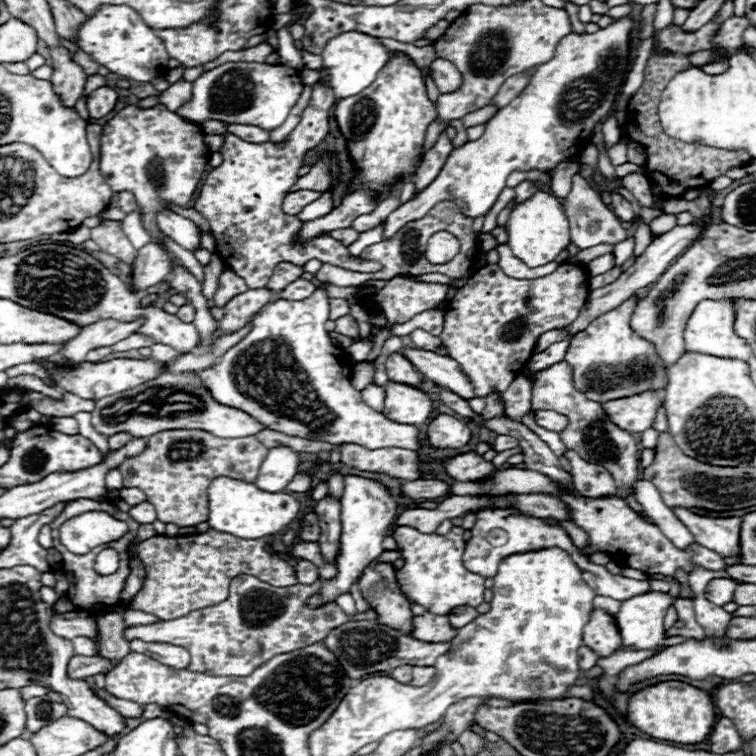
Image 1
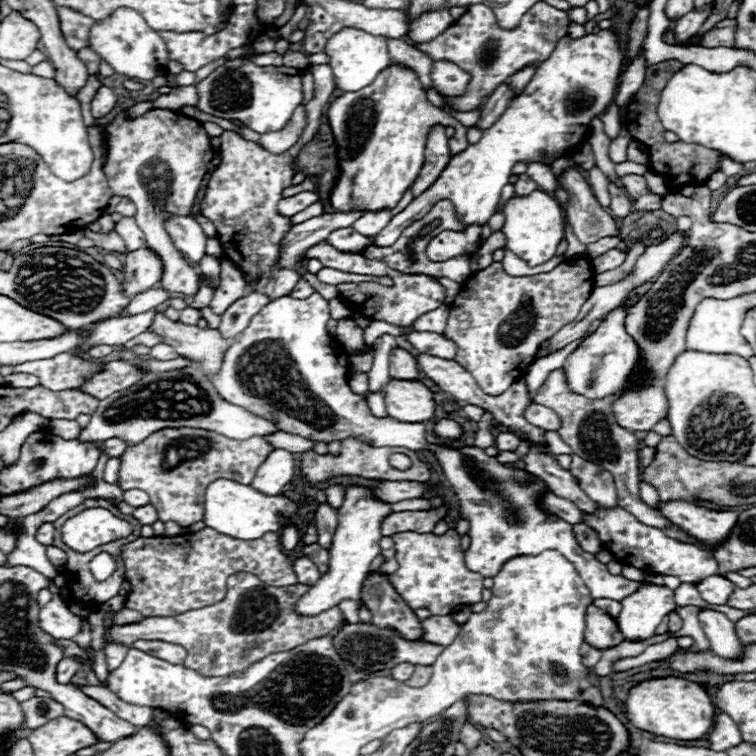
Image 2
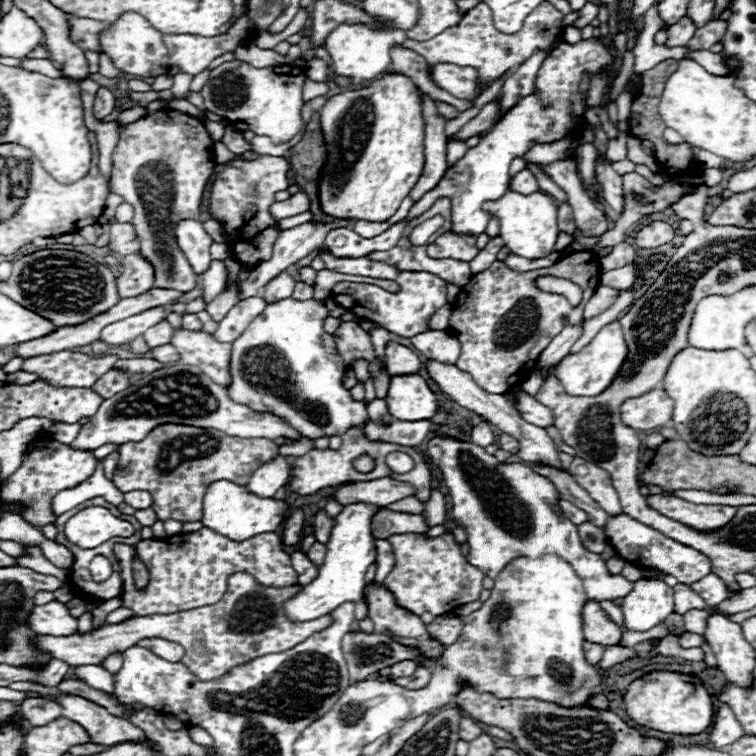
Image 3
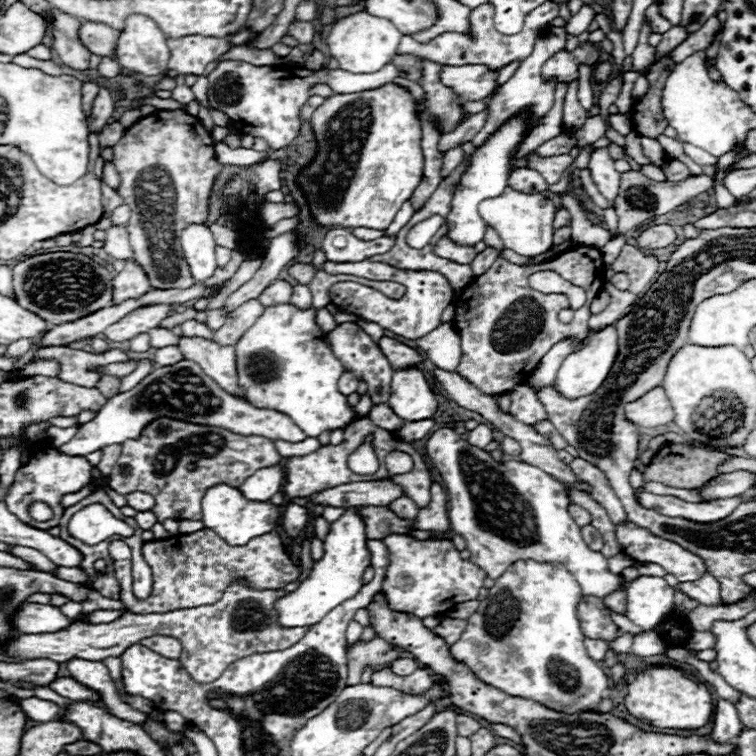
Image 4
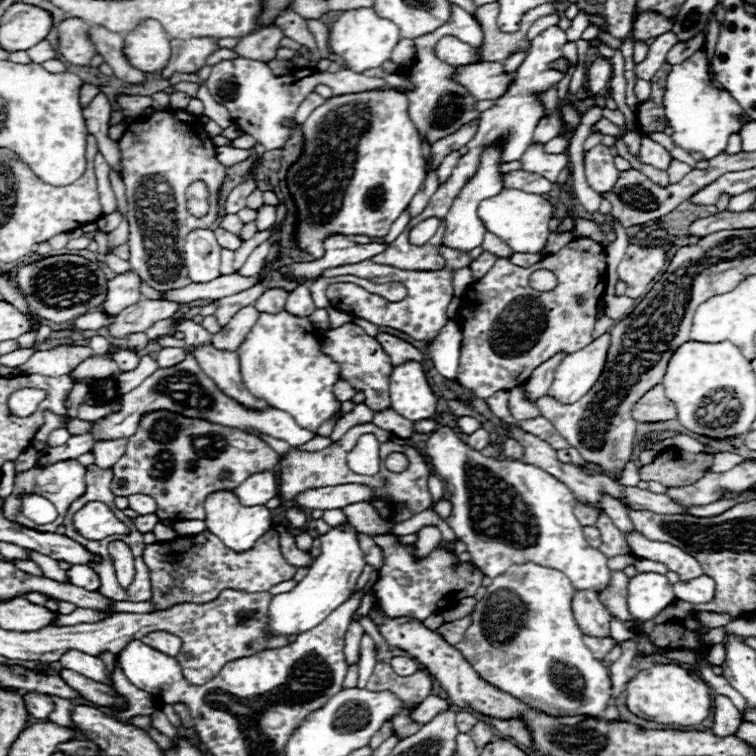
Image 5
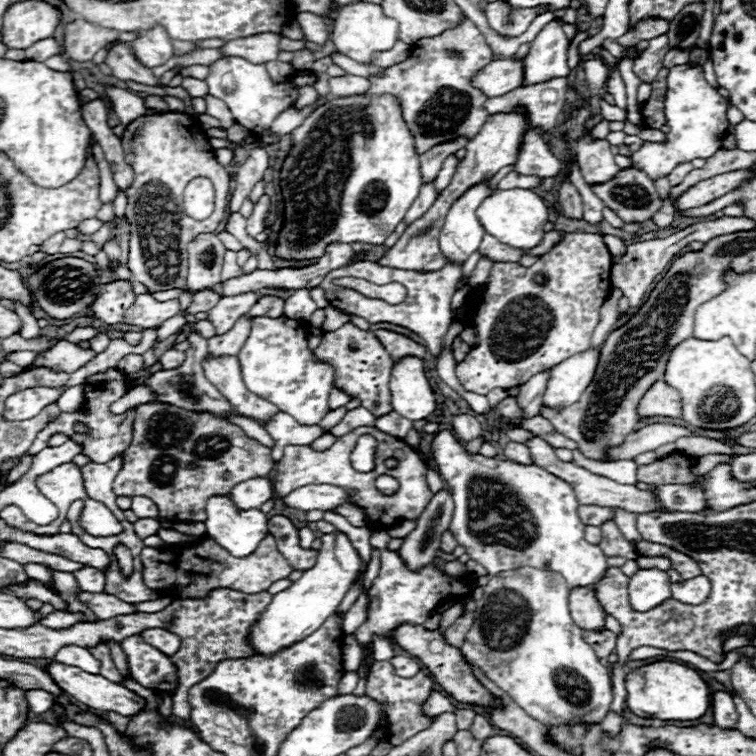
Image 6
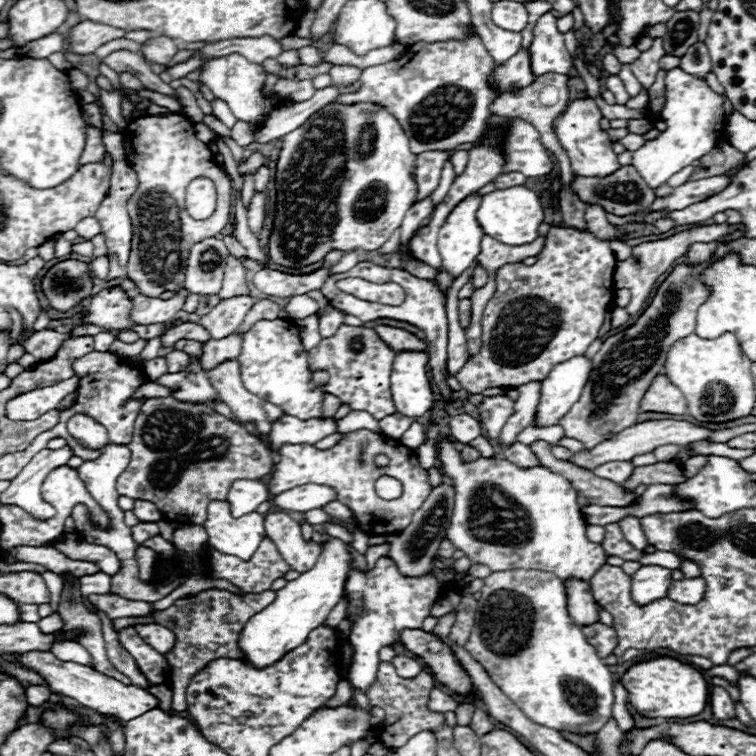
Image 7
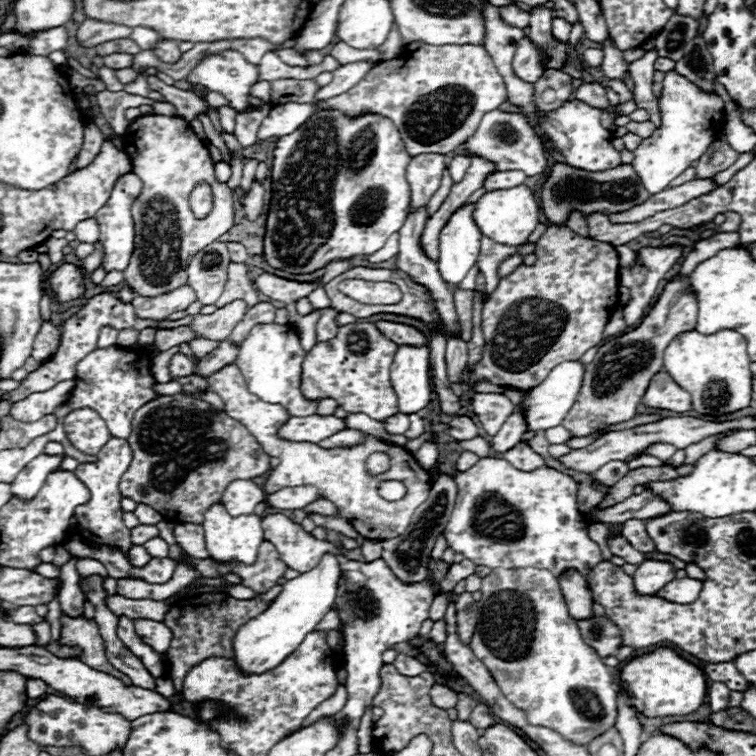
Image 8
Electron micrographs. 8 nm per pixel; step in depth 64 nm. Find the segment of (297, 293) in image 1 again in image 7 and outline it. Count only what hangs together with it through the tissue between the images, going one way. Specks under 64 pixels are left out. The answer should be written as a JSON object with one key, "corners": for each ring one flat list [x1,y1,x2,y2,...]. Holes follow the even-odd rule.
{"corners":[[300,294,300,296,292,296,284,310,292,320,302,320,316,314,320,308,318,308,318,302,312,300,308,294]]}

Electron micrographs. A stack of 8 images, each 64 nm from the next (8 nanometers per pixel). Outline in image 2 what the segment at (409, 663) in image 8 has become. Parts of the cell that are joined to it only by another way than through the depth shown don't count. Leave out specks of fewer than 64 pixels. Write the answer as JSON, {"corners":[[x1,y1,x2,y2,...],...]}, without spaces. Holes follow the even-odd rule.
{"corners":[[400,664,400,666,392,668,392,678,396,678,398,682,406,682,412,676,412,672,414,672,412,664]]}

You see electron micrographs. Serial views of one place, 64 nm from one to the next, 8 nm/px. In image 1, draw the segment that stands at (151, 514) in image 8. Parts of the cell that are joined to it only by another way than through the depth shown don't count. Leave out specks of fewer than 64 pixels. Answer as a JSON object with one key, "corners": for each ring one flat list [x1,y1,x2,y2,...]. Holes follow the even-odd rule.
{"corners":[[122,488,122,490,120,490,120,498,122,498,124,502,128,502,130,506,140,504,140,502,144,502,144,500,146,500,144,492,140,492,138,488]]}

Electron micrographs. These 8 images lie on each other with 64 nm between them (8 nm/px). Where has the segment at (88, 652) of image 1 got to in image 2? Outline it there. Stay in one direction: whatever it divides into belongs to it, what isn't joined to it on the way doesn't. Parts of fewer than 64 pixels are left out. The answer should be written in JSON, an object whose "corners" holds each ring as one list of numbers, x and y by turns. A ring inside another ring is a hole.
{"corners":[[88,620,82,621,82,630,73,640,83,649,91,647,91,627]]}

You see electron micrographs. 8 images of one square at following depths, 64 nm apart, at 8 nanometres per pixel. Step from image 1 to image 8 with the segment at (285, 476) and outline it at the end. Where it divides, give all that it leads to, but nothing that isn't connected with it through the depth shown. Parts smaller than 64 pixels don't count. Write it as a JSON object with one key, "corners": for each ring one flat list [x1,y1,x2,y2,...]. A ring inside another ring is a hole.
{"corners":[[236,480,226,488,220,502,226,506,230,516,242,516,252,514,254,508,264,500,266,492,258,484,254,484,252,480]]}

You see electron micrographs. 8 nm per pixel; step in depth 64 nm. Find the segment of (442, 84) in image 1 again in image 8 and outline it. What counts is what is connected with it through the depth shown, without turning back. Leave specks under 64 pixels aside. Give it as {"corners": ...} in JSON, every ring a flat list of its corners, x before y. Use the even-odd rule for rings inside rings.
{"corners":[[528,38,520,40,520,48,516,50,516,56,512,62,514,62,512,72,516,72,514,76,530,84,534,84,544,72,544,68,540,66,540,52]]}

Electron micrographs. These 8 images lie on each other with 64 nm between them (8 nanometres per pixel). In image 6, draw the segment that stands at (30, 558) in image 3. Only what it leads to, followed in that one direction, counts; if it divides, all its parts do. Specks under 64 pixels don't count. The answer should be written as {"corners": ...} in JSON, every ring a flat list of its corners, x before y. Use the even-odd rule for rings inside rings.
{"corners":[[84,566,72,574,84,592,102,592,104,590,104,574,100,570,96,570,92,566]]}

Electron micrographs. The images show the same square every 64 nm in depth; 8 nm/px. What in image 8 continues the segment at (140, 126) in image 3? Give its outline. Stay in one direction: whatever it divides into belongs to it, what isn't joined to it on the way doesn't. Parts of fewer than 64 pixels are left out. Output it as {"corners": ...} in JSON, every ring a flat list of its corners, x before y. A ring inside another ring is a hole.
{"corners":[[180,116,136,118,124,132,124,152,130,156,132,170,142,180,142,192,130,208,136,238,124,280,140,296,160,296,184,286,192,256,232,228,234,198,228,184,216,180,208,148,194,134,190,122],[196,182,208,182,214,194,214,208,202,220,196,220,188,206,188,196]]}

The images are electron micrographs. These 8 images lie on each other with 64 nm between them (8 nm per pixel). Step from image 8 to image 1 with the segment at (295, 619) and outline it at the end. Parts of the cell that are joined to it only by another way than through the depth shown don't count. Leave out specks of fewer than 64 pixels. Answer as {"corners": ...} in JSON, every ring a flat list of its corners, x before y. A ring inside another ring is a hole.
{"corners":[[348,474,344,478,344,494,342,494,342,506,340,506,340,516,342,516,342,554,338,558,338,578,336,580,326,580,322,586,322,592,310,598,310,606,320,606,328,600,336,600,340,592,348,592,350,584,354,578,362,576,362,570,378,558,384,548,382,542,388,536,390,530,394,530,394,520,400,514,400,504,394,498,392,490,370,478,362,476,352,476]]}

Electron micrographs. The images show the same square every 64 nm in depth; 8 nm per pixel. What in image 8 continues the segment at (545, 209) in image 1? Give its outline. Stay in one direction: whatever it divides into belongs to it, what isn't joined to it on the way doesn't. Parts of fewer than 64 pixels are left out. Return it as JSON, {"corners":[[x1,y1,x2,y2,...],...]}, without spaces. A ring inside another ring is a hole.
{"corners":[[516,186,516,188,506,188,500,192,486,192,478,202,474,210,474,220,480,232,488,238,492,238,498,244,506,246,518,246,524,244,530,234,534,232,536,224,540,222,540,208,536,204,536,198,528,186]]}

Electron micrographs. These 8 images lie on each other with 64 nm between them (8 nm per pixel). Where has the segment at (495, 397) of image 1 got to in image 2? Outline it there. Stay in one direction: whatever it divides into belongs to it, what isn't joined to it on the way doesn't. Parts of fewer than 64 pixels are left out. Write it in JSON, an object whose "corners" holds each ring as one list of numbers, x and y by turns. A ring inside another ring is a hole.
{"corners":[[484,412,482,420,478,422,478,430,475,433,474,445,486,449,494,445,495,438,491,434,492,430,492,414]]}

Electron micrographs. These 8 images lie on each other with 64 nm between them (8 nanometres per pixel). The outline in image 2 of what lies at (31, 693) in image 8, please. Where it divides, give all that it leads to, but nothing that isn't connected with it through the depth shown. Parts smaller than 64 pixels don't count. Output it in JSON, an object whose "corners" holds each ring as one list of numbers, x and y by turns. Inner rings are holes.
{"corners":[[34,696,26,702,22,702,22,708,24,708,24,714,26,714,26,726,30,730,36,730,36,728,44,726,46,722,64,714,62,704,58,704,52,698,42,698,42,696]]}

